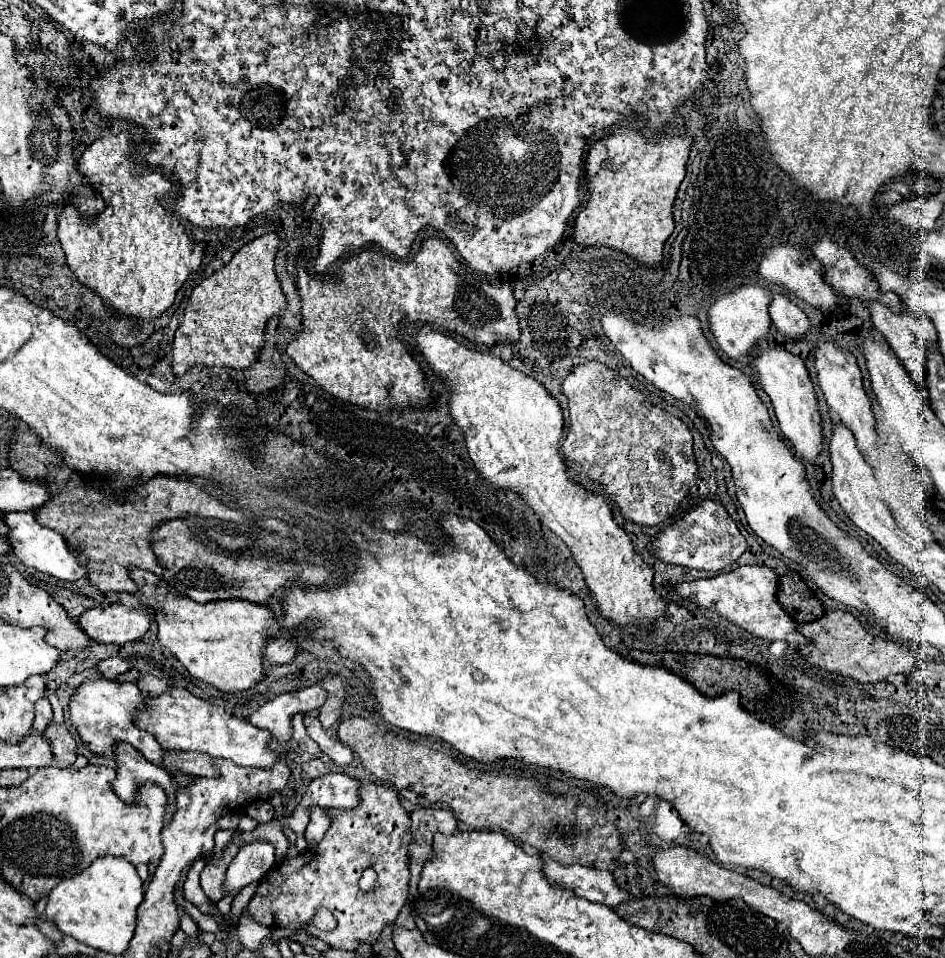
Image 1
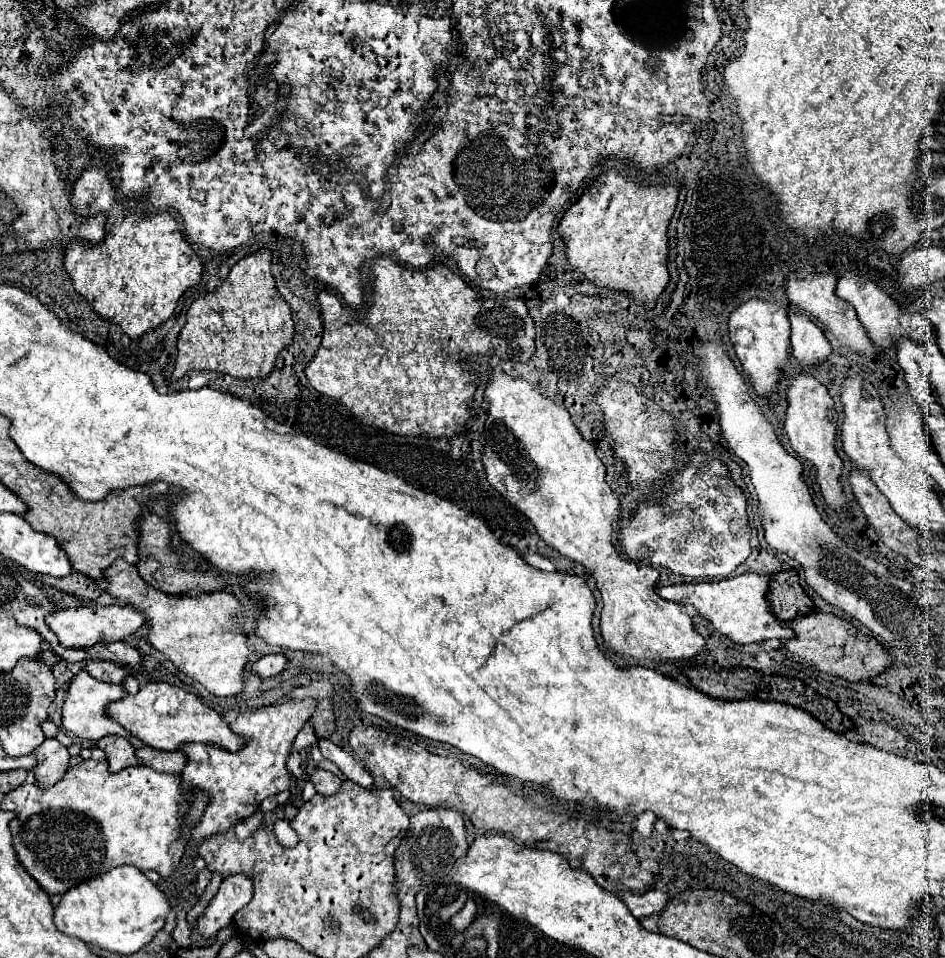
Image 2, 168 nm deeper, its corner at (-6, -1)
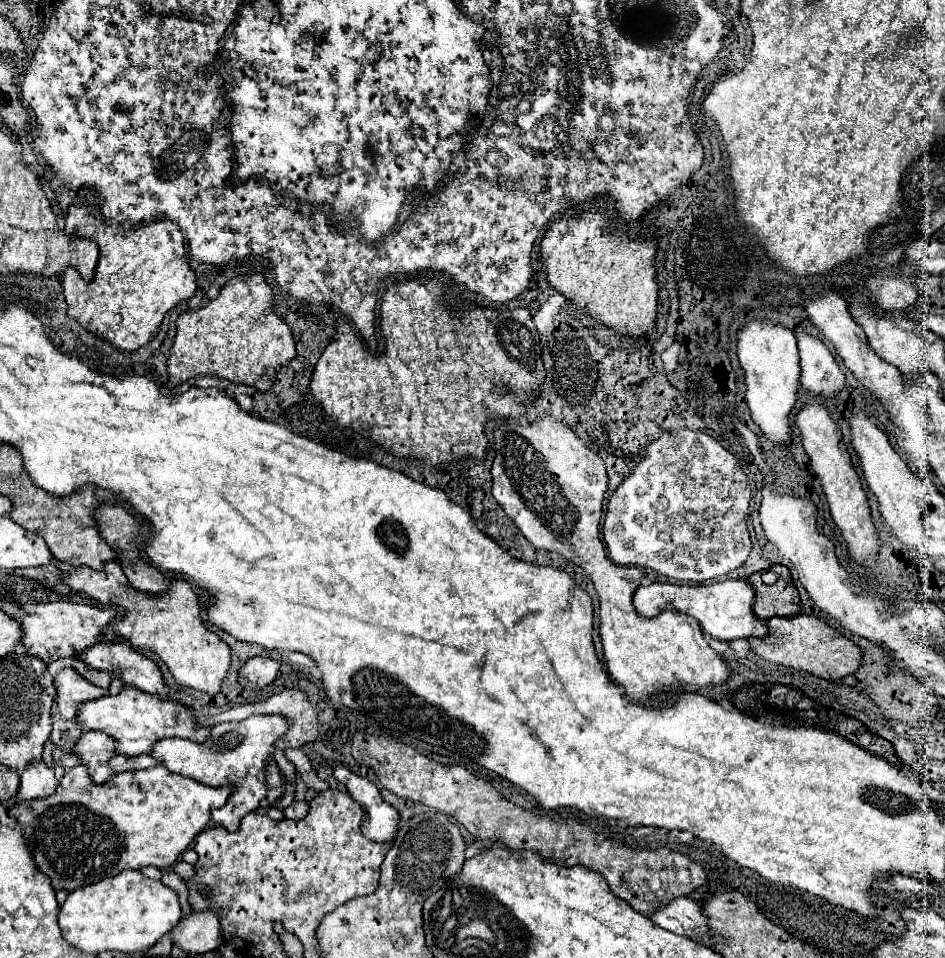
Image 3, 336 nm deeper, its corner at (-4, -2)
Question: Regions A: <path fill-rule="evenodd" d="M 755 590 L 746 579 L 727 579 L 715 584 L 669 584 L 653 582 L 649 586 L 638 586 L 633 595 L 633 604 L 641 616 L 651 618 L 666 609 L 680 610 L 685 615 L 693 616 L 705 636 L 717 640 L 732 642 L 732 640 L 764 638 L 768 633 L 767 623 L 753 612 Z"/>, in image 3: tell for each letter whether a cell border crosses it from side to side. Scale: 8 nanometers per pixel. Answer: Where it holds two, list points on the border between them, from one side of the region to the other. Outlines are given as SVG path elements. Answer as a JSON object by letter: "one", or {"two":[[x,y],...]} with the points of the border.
{"A":"one"}

